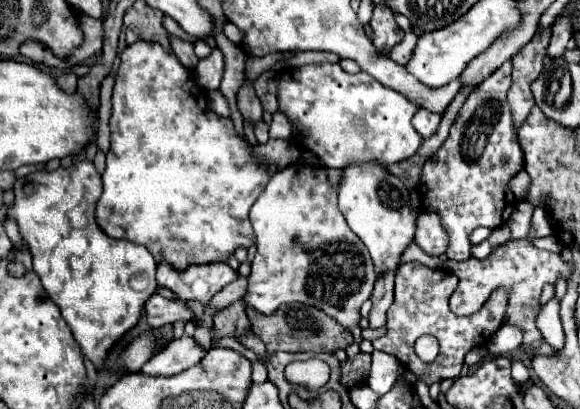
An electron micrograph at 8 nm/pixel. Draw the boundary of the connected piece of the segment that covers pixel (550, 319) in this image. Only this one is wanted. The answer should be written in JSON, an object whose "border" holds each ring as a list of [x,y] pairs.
{"border":[[[552,296],[546,304],[540,306],[540,312],[536,316],[536,326],[542,332],[546,344],[554,348],[554,356],[560,356],[564,348],[564,330],[560,322],[560,300]]]}

